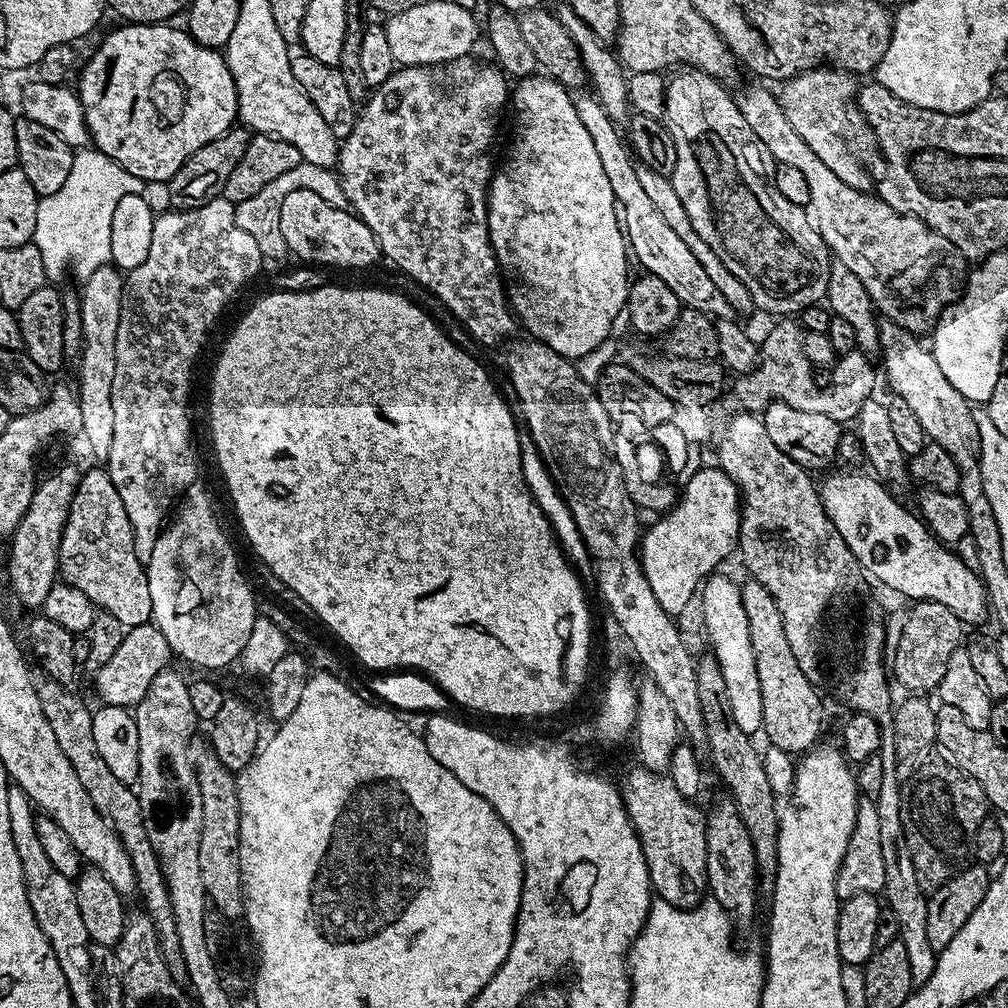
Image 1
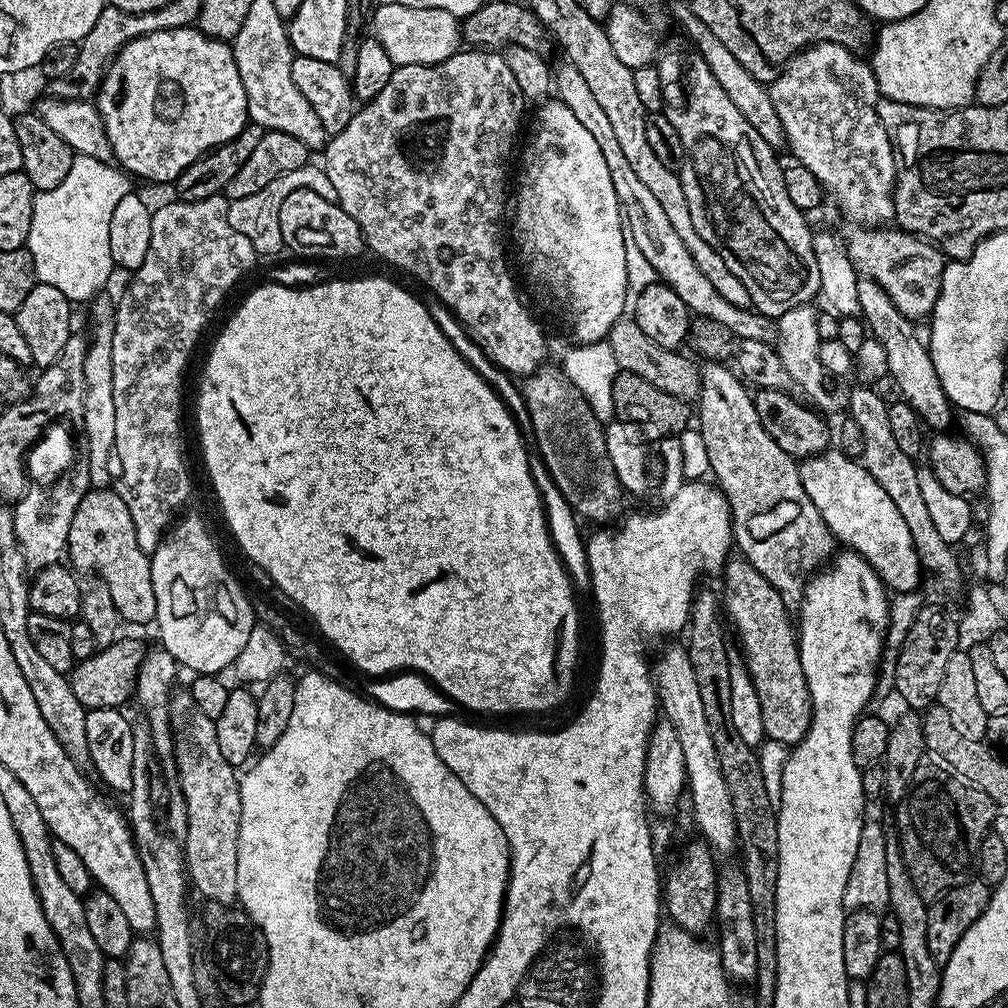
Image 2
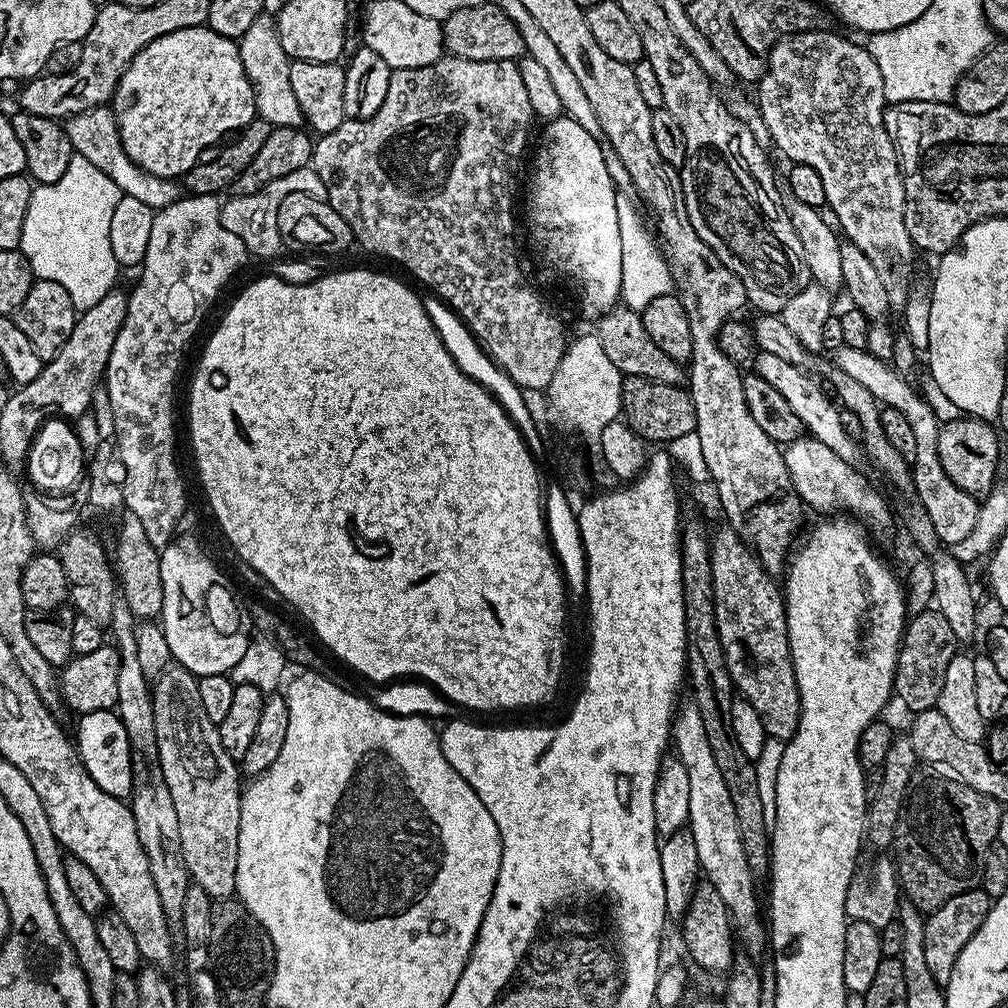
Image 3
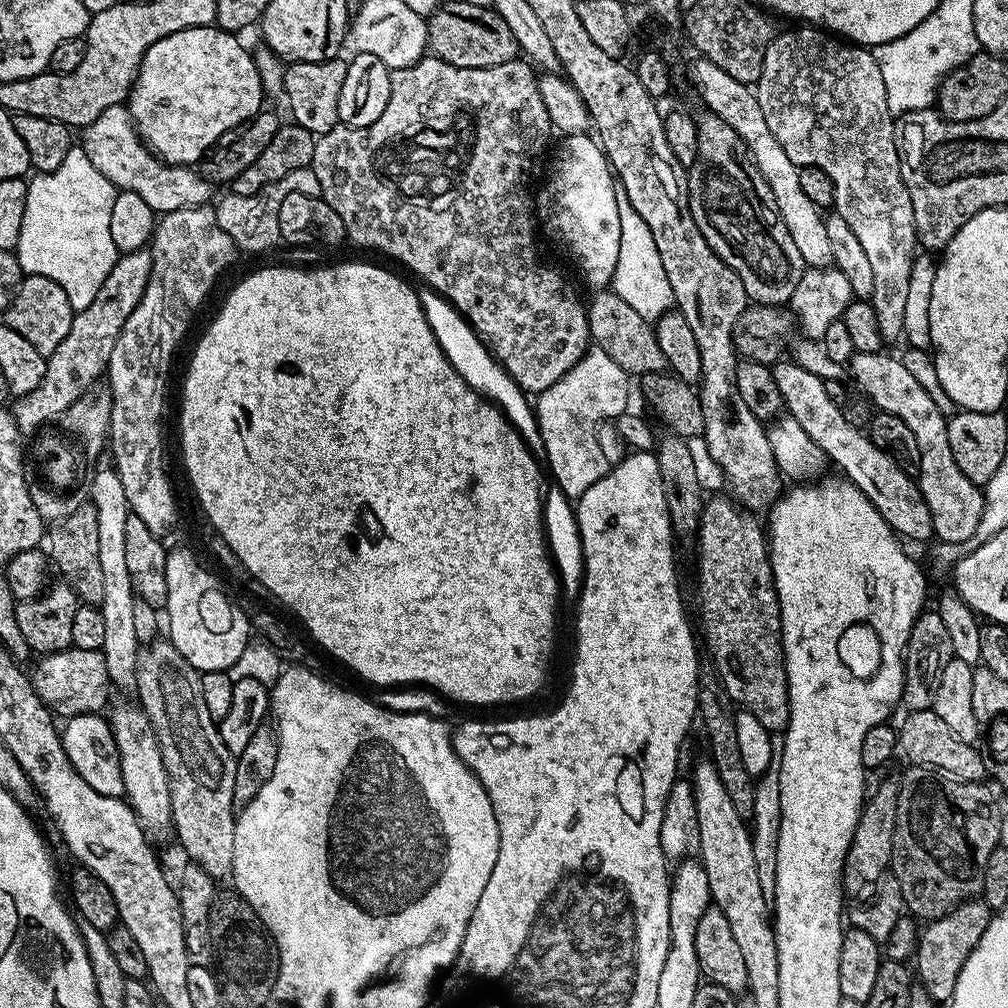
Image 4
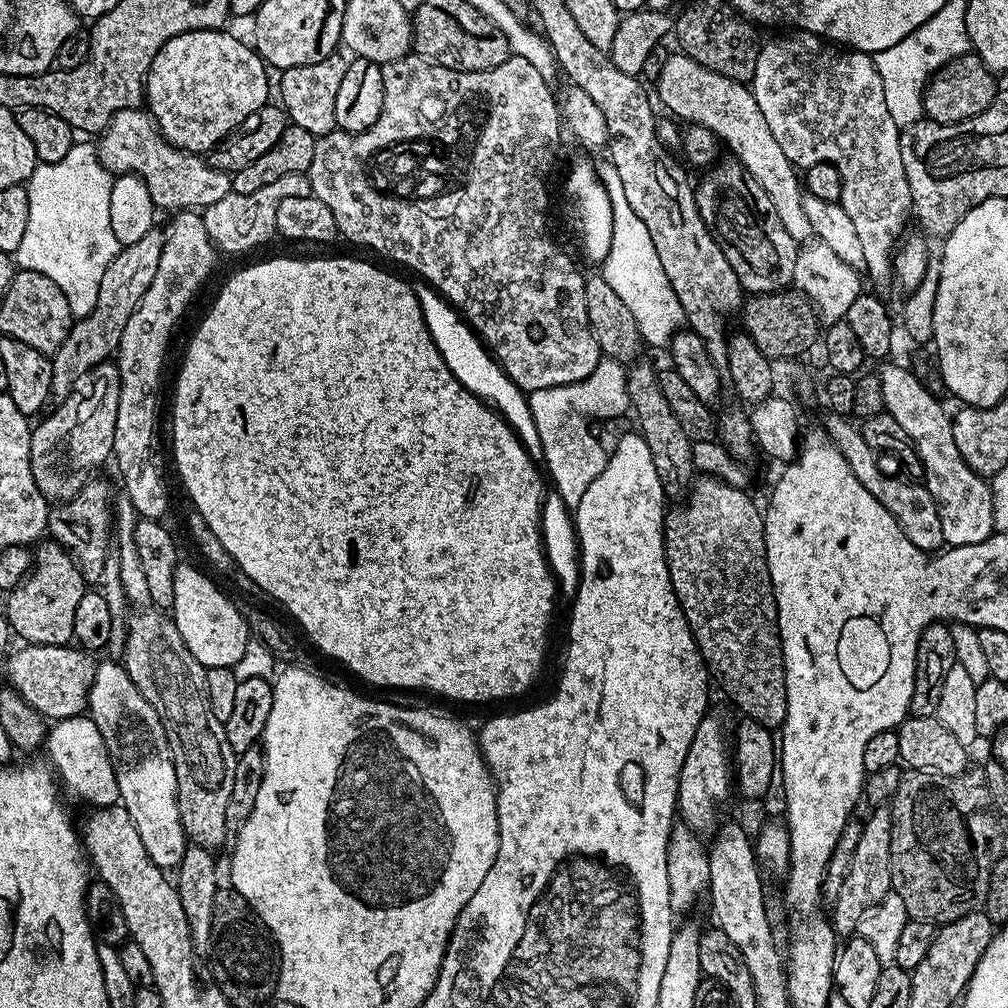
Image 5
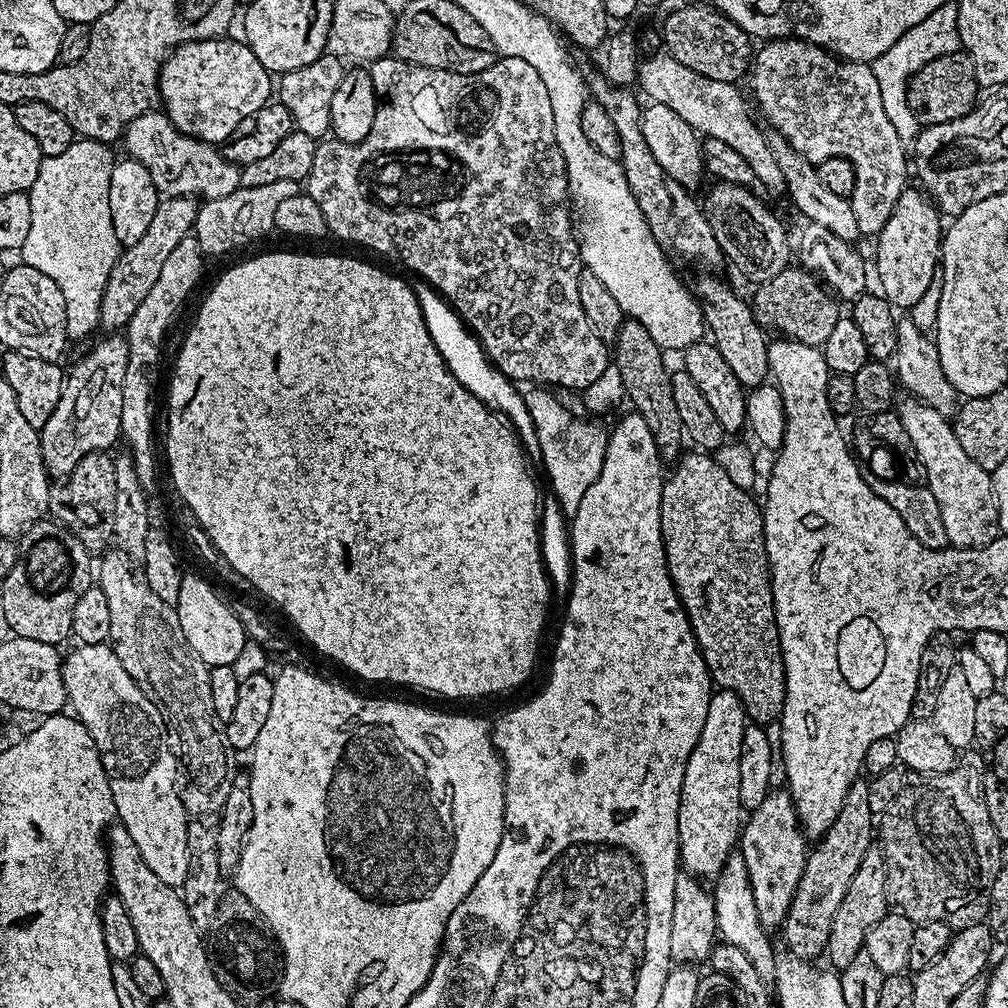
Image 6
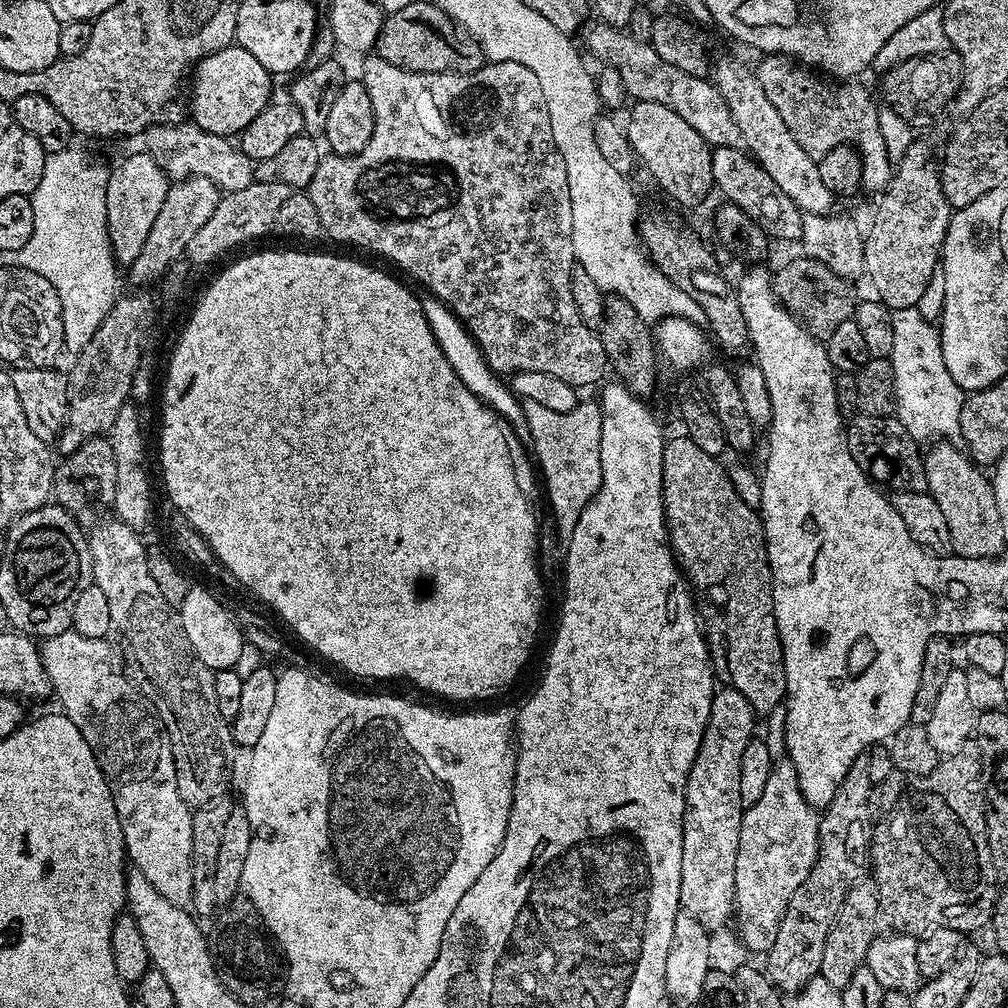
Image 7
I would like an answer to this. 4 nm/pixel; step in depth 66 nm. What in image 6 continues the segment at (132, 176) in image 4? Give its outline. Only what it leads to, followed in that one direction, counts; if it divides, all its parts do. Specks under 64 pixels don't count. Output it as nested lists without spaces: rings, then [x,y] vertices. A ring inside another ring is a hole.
[[[153,110],[134,118],[134,122],[124,129],[122,145],[129,157],[150,170],[150,178],[154,182],[156,191],[161,197],[170,196],[197,196],[204,200],[214,198],[226,198],[226,194],[234,194],[234,190],[240,187],[241,165],[230,162],[224,157],[223,151],[217,145],[207,144],[193,136],[182,134],[172,125],[170,118],[164,115],[163,111]]]

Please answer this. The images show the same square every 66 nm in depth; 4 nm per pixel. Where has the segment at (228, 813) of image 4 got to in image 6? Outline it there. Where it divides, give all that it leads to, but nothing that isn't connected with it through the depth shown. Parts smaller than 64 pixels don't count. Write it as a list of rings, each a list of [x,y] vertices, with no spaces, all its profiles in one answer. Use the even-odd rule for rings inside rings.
[[[108,550],[103,553],[102,559],[104,561],[101,564],[99,561],[98,564],[98,587],[106,594],[110,605],[110,647],[118,654],[118,662],[122,662],[122,666],[126,666],[126,674],[130,674],[130,678],[134,678],[134,682],[140,687],[142,694],[146,694],[146,698],[150,698],[150,702],[154,702],[158,706],[158,710],[164,719],[164,724],[168,727],[168,743],[172,745],[172,753],[176,756],[179,771],[182,773],[182,779],[178,784],[180,797],[182,798],[182,806],[188,811],[189,817],[215,817],[219,813],[221,806],[226,802],[226,797],[230,794],[230,786],[234,782],[236,775],[238,775],[238,768],[236,768],[236,759],[238,759],[238,756],[230,746],[230,742],[224,733],[225,721],[220,720],[218,714],[214,714],[214,698],[210,695],[209,665],[204,664],[202,658],[198,658],[198,654],[194,654],[190,642],[186,642],[186,634],[182,634],[182,622],[178,622],[178,614],[176,613],[175,607],[166,602],[162,602],[162,598],[158,598],[158,594],[154,594],[154,590],[150,590],[148,581],[133,571],[131,562],[127,560],[124,552]]]

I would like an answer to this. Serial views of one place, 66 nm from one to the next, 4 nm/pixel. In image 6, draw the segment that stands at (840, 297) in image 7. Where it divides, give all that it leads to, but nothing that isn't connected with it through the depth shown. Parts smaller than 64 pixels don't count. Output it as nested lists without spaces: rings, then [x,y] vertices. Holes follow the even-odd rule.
[[[803,266],[783,268],[777,276],[757,283],[755,288],[750,303],[761,328],[773,328],[781,337],[797,340],[811,348],[823,349],[826,338],[834,331],[834,322],[842,319],[837,297]]]

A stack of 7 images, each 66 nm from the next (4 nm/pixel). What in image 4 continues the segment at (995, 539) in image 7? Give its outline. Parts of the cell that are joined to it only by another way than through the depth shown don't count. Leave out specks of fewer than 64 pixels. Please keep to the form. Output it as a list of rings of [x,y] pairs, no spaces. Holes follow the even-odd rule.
[[[887,351],[856,352],[850,361],[850,376],[861,388],[863,395],[879,411],[894,414],[894,418],[902,418],[906,426],[914,434],[918,442],[920,466],[918,483],[922,490],[922,498],[926,498],[926,506],[930,506],[930,518],[934,518],[934,536],[937,541],[956,543],[963,542],[974,534],[978,522],[982,518],[984,493],[981,485],[970,482],[962,470],[958,470],[958,462],[950,450],[948,437],[948,417],[934,406],[933,399],[920,383],[903,366],[896,356],[887,356]]]

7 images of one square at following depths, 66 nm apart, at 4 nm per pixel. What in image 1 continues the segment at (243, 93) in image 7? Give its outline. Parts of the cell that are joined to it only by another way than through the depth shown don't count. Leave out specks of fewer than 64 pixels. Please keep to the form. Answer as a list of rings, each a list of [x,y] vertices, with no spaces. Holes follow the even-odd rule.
[[[125,23],[124,28],[116,28],[96,49],[92,52],[92,57],[84,64],[84,69],[80,72],[80,88],[78,87],[78,95],[80,102],[84,107],[84,117],[86,118],[86,126],[91,143],[102,154],[106,154],[114,162],[118,162],[129,172],[133,178],[147,182],[147,180],[161,180],[167,182],[171,180],[174,173],[184,165],[186,158],[190,158],[190,154],[194,154],[194,150],[198,150],[202,146],[206,146],[206,142],[214,142],[214,138],[223,136],[229,128],[237,123],[236,107],[238,106],[238,98],[236,97],[236,87],[234,86],[234,78],[230,74],[228,64],[225,62],[223,55],[217,49],[207,48],[198,42],[194,42],[194,38],[189,36],[183,27],[172,28],[171,23],[166,24],[130,24]]]

